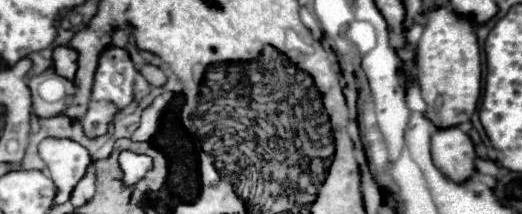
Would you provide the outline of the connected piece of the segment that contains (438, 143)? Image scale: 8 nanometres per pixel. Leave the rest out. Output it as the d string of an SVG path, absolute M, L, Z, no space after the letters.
M460 127L436 129L432 135L434 165L454 181L466 181L474 175L476 151L470 137Z

